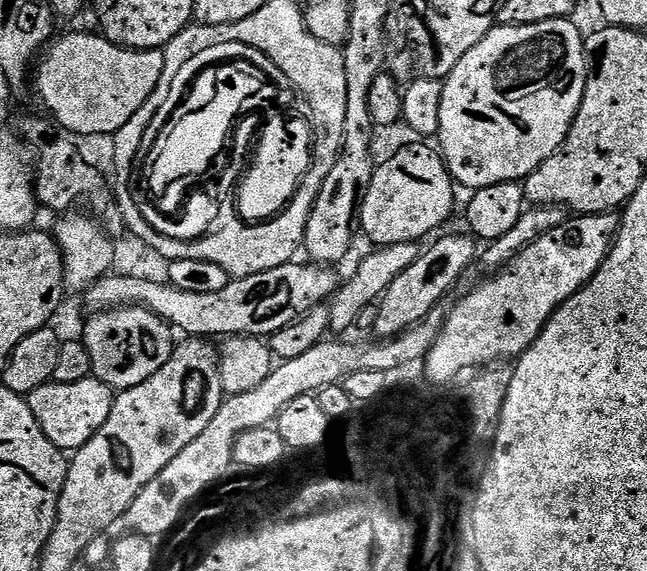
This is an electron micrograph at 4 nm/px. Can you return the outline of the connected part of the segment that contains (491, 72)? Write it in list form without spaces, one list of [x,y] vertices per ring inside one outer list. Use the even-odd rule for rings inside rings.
[[[566,19],[530,26],[500,24],[491,28],[474,50],[466,50],[462,62],[444,77],[438,151],[459,187],[461,184],[467,190],[475,190],[502,182],[523,182],[560,149],[582,106],[588,81],[584,36],[572,23]]]

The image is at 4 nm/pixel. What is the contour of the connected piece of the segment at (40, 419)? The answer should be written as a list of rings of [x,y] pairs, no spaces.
[[[91,375],[82,378],[82,382],[43,384],[26,399],[38,426],[42,426],[42,434],[46,434],[46,438],[50,438],[50,442],[54,442],[54,446],[61,452],[71,454],[86,446],[86,442],[90,442],[90,438],[94,438],[98,430],[102,430],[106,418],[110,418],[114,390],[106,386],[106,382]]]

